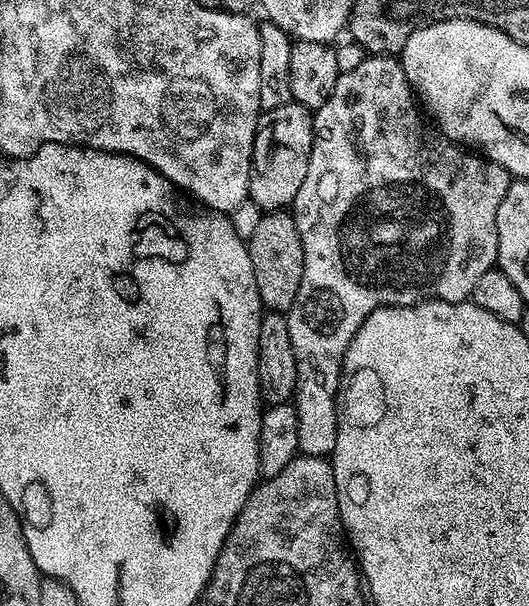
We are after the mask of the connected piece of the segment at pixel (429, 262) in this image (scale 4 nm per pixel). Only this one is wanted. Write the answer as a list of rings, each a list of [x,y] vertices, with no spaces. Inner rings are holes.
[[[368,54],[352,69],[341,71],[338,82],[326,98],[321,108],[315,109],[312,117],[312,149],[310,150],[310,166],[306,170],[306,182],[302,182],[302,190],[294,198],[290,211],[296,220],[298,232],[302,238],[304,251],[304,269],[302,270],[302,286],[298,286],[298,298],[294,298],[286,315],[290,342],[296,355],[298,378],[294,403],[298,414],[298,446],[306,456],[331,457],[334,442],[338,442],[338,426],[336,413],[340,394],[340,377],[344,375],[344,355],[352,339],[372,312],[379,308],[401,308],[411,304],[423,304],[426,300],[441,300],[458,304],[471,297],[474,286],[482,274],[486,274],[497,263],[498,254],[498,206],[502,206],[502,198],[506,198],[506,190],[513,182],[513,176],[496,163],[472,150],[465,150],[459,144],[441,136],[439,131],[427,119],[420,117],[417,97],[408,83],[404,68],[399,59],[392,54]]]

